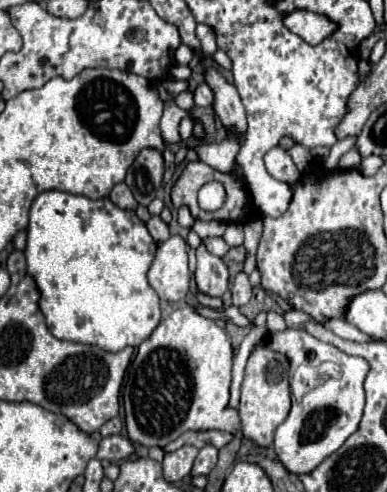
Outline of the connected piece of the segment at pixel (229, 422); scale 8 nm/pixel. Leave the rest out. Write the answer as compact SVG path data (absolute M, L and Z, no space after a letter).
M184 304L170 312L158 328L146 338L136 352L136 358L130 364L124 382L124 412L126 412L126 430L132 442L138 442L146 448L166 446L188 430L226 430L238 436L242 442L246 438L240 434L238 410L230 410L230 380L232 380L232 344L226 330L208 318L202 318L194 312L192 306Z

